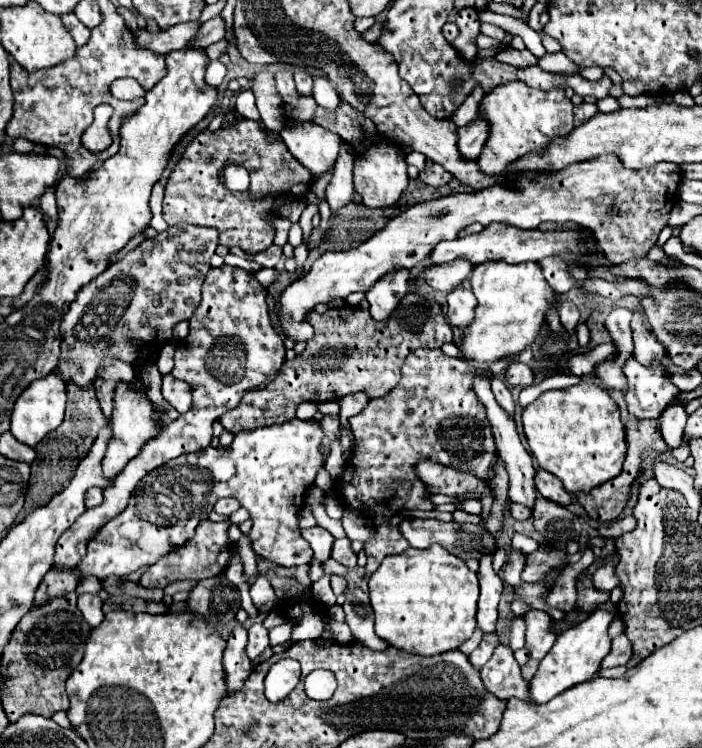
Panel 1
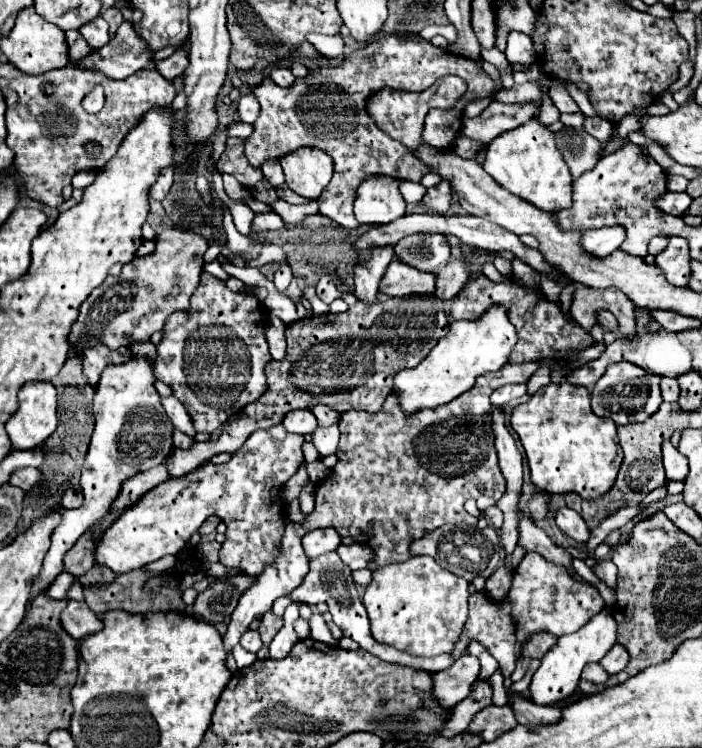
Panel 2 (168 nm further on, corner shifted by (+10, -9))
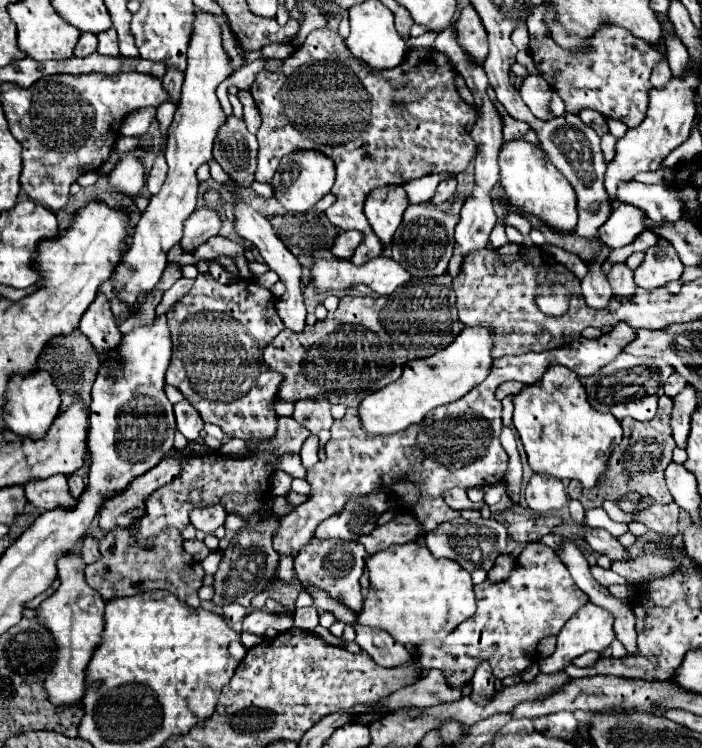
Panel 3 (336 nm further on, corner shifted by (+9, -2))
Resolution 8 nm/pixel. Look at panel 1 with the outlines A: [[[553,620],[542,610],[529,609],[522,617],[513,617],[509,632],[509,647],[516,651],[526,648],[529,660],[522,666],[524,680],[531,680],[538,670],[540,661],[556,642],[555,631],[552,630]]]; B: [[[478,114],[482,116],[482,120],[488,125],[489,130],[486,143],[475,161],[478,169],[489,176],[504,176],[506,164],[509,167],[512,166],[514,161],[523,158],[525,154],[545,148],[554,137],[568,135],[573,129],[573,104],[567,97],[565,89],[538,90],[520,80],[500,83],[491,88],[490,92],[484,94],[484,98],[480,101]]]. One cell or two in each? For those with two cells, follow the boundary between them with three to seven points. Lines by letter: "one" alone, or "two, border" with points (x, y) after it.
A: two, border (525, 619), (524, 633), (523, 647)
B: one

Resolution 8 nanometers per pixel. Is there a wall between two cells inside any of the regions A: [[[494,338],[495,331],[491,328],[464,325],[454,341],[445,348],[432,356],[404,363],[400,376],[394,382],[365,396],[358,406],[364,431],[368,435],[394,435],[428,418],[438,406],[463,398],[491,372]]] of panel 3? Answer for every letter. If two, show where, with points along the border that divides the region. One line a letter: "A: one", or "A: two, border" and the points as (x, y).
A: one

